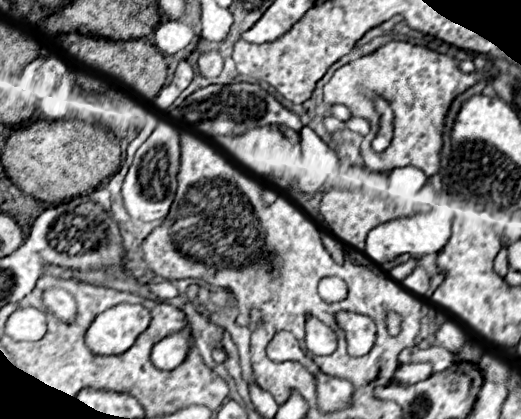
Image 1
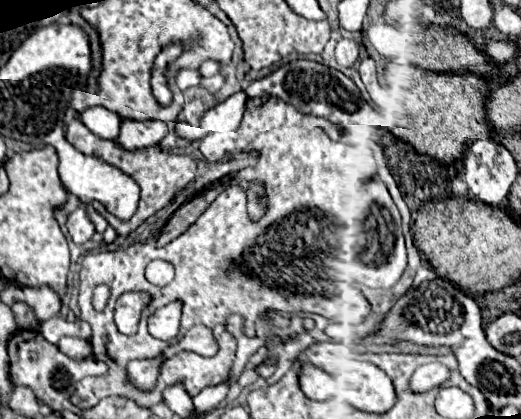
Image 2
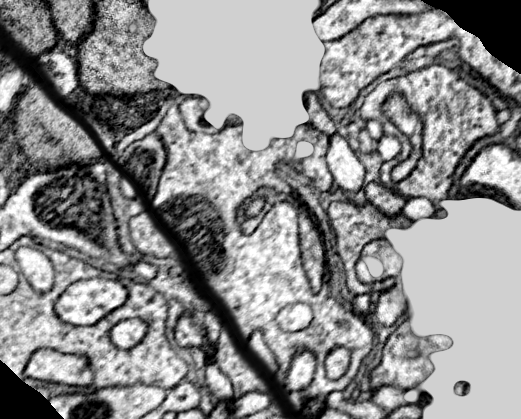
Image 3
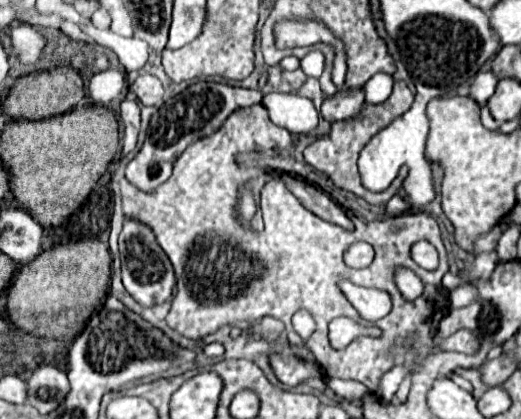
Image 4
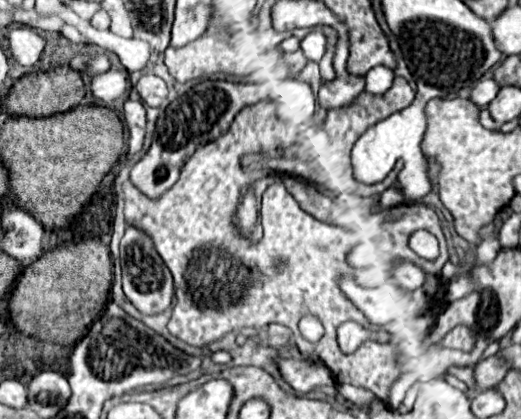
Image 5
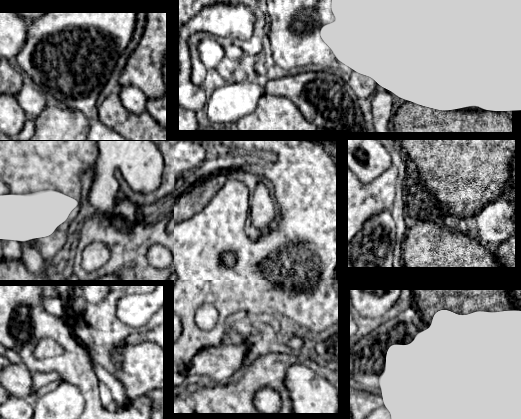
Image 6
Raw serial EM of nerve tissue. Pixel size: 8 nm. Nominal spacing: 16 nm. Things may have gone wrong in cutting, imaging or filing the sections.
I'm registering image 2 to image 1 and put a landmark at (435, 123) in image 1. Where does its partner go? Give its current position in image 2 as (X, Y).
(109, 61)

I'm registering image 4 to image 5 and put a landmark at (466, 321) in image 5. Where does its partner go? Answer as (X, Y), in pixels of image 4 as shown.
(468, 327)

